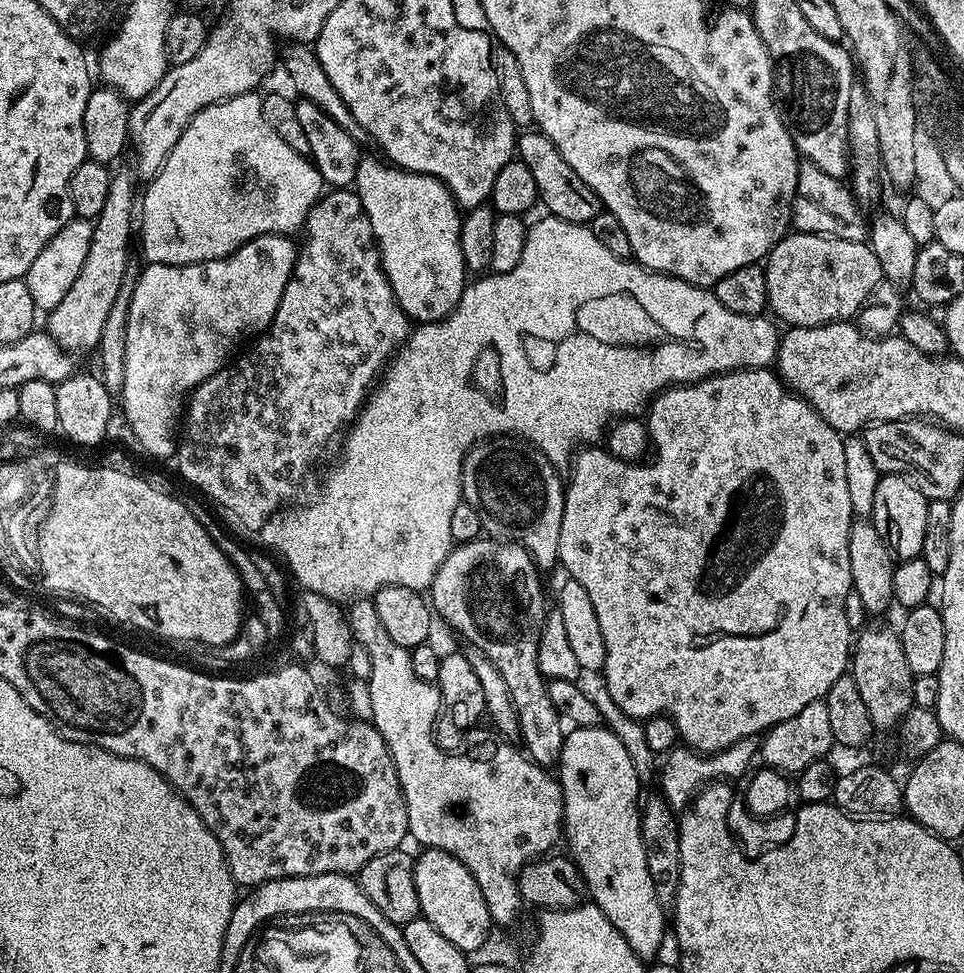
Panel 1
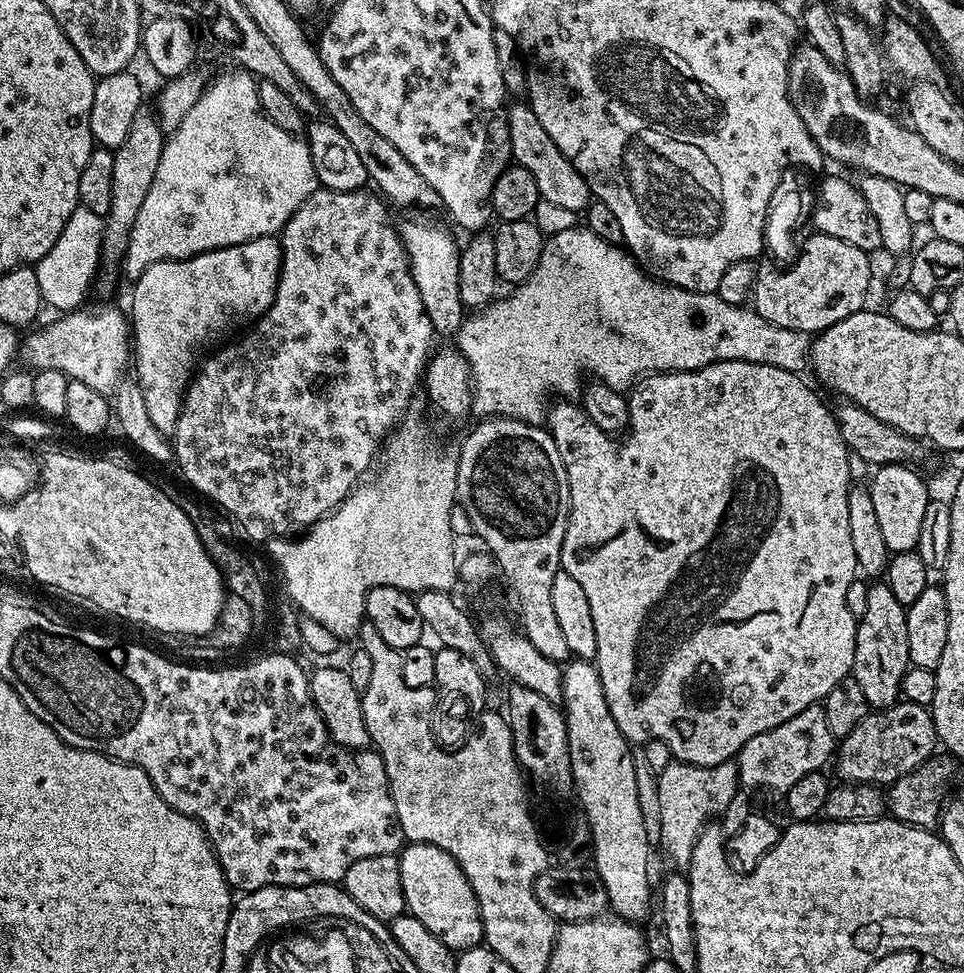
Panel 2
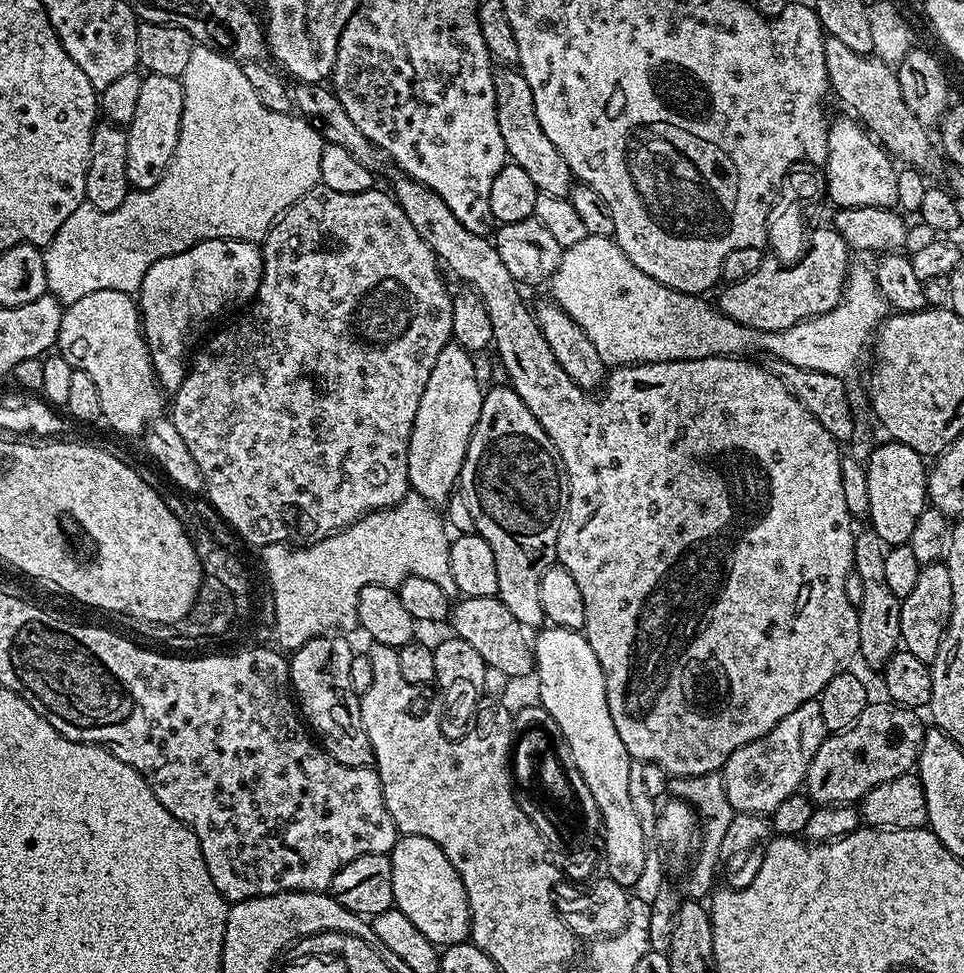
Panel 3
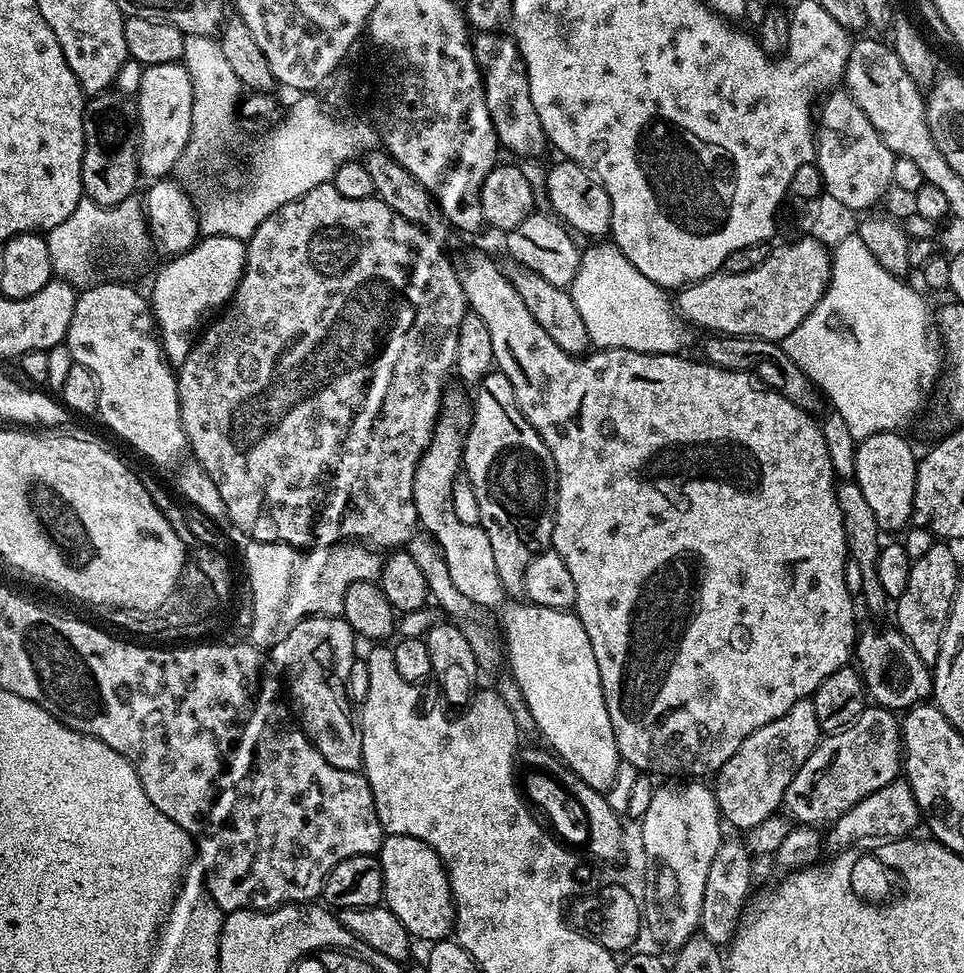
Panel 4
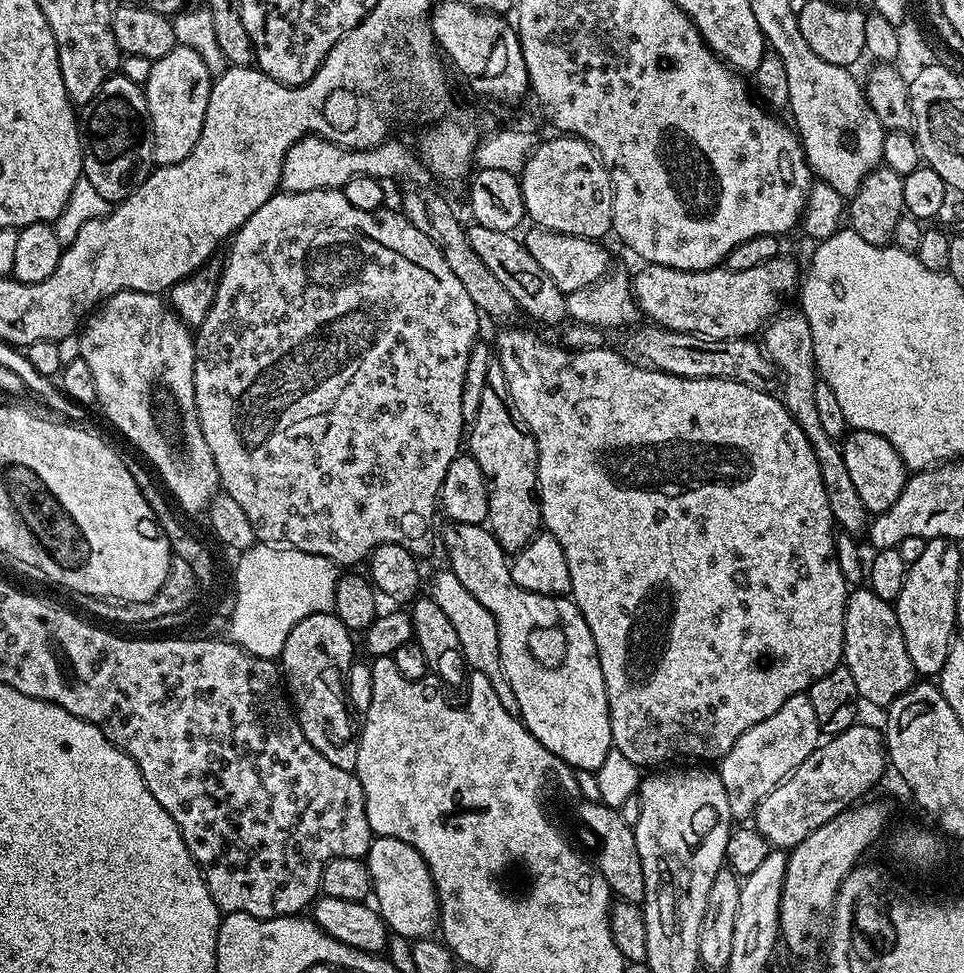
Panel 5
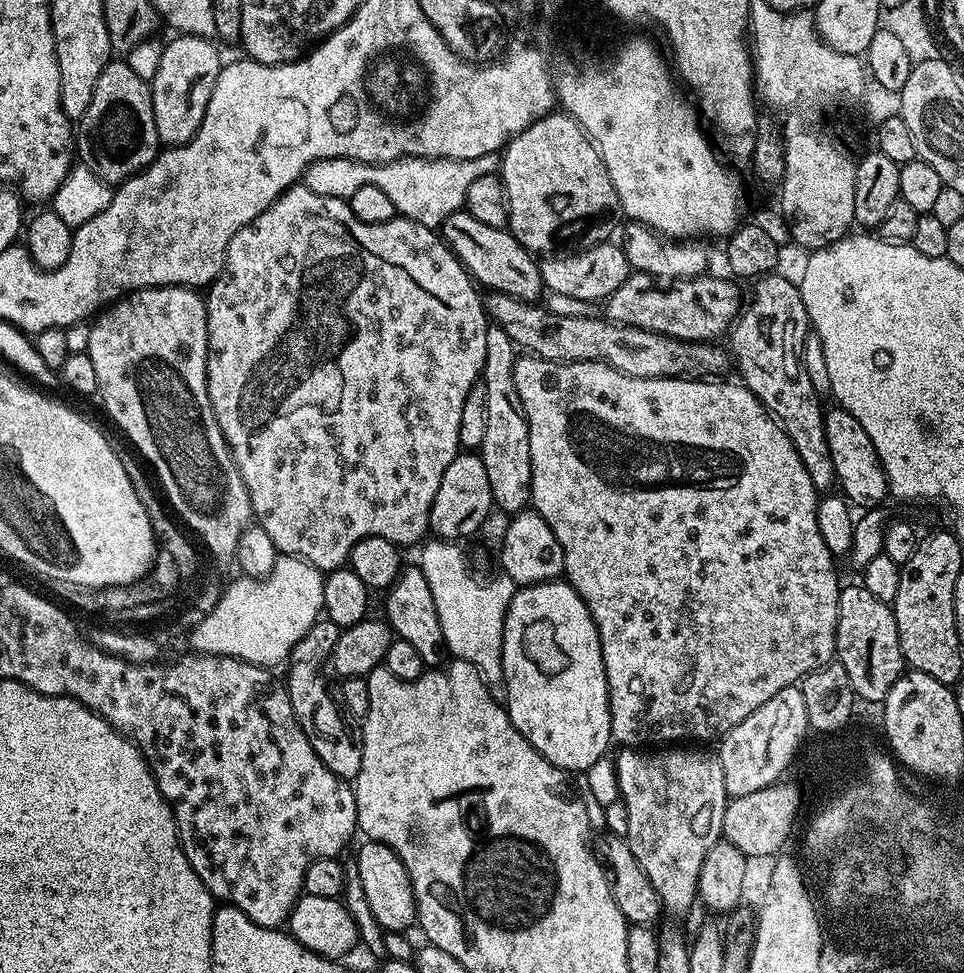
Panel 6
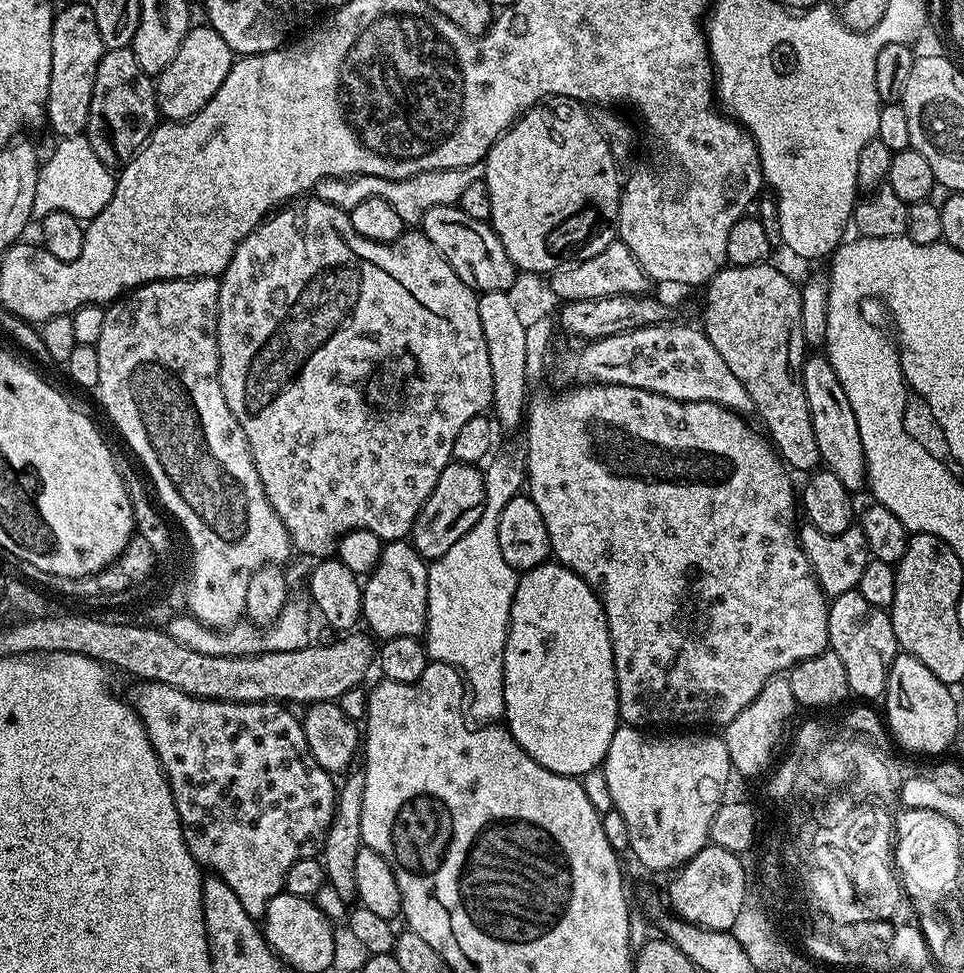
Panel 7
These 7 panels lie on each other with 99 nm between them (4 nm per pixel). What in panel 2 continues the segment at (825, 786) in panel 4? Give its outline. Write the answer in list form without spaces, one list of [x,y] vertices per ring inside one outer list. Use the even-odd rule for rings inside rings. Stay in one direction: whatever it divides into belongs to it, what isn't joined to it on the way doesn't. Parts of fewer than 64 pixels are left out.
[[[897,702],[889,708],[869,711],[868,716],[839,741],[834,752],[834,765],[841,781],[890,786],[898,778],[910,774],[910,770],[932,759],[937,748],[931,711],[922,704]]]

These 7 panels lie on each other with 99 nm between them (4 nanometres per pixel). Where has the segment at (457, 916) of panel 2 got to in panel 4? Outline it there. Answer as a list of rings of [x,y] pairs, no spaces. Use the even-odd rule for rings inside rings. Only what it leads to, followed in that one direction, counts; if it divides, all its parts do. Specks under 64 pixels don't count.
[[[385,835],[378,855],[384,879],[383,903],[394,914],[394,918],[398,918],[398,922],[402,922],[402,926],[406,926],[409,936],[417,941],[428,940],[427,942],[451,937],[456,922],[456,907],[452,901],[448,872],[444,869],[444,862],[440,855],[429,844],[418,838],[390,835]]]

